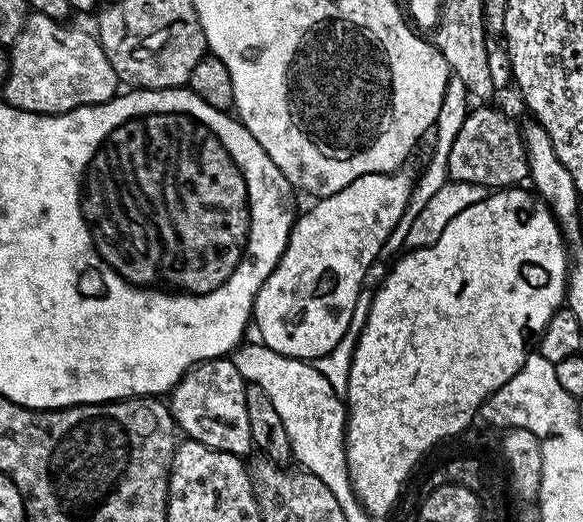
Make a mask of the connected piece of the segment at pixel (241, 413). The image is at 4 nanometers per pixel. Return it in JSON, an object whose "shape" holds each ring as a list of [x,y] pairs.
{"shape":[[[229,357],[209,358],[206,362],[200,362],[191,368],[183,378],[169,391],[168,405],[174,416],[177,429],[182,430],[187,439],[199,442],[213,450],[228,452],[246,456],[251,453],[254,441],[252,440],[252,428],[248,426],[248,412],[246,411],[246,387],[248,383],[240,376],[236,364]]]}

